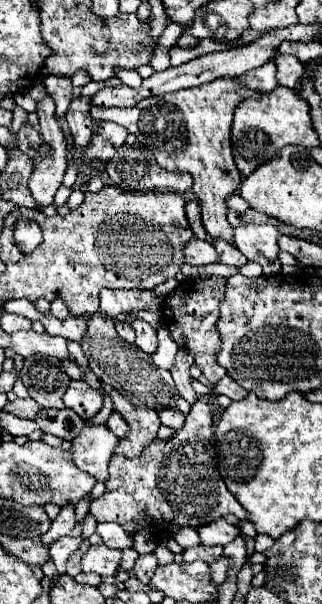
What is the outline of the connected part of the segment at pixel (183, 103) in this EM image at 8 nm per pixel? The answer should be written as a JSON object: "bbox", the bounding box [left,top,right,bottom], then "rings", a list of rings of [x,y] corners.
{"bbox":[90,78,260,244],"rings":[[[218,78],[206,86],[144,98],[132,108],[102,110],[98,106],[92,106],[90,116],[94,120],[110,120],[124,126],[138,138],[140,144],[144,144],[156,156],[162,168],[190,172],[194,178],[192,190],[200,200],[206,232],[214,240],[226,240],[234,244],[232,226],[226,220],[226,200],[238,190],[242,178],[232,158],[230,128],[236,106],[246,98],[256,98],[258,94],[260,92],[238,84],[236,78]]]}

